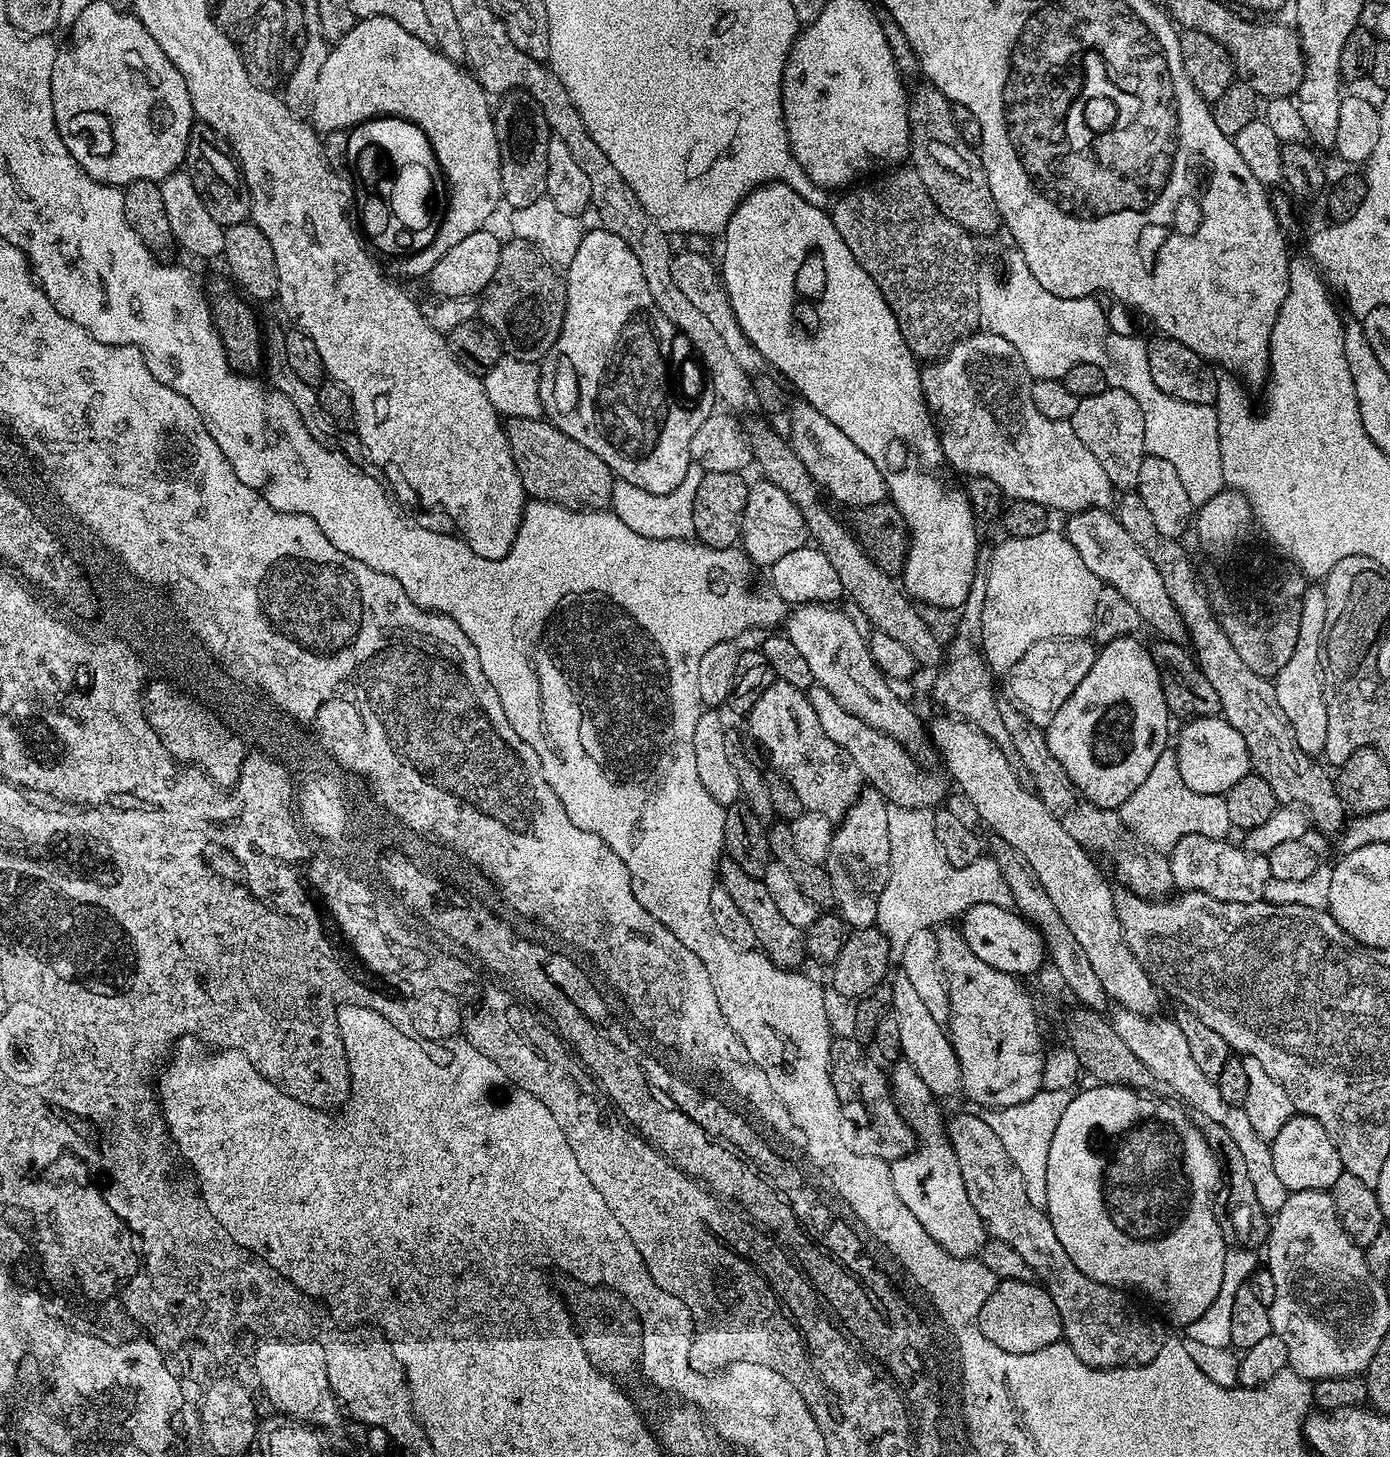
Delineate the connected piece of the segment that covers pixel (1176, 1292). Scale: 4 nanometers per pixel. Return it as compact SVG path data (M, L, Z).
M1097 1083L1092 1087L1096 1088L1077 1091L1073 1095L1070 1106L1062 1110L1062 1119L1058 1122L1058 1130L1054 1130L1054 1138L1050 1138L1050 1158L1046 1158L1046 1211L1054 1226L1054 1234L1058 1234L1058 1242L1062 1242L1062 1250L1066 1250L1070 1262L1074 1262L1074 1266L1078 1266L1086 1278L1094 1278L1094 1282L1102 1282L1129 1293L1141 1292L1149 1296L1174 1323L1186 1326L1202 1318L1210 1302L1218 1298L1218 1290L1222 1290L1222 1266L1226 1262L1228 1248L1212 1209L1214 1193L1222 1180L1220 1167L1206 1138L1202 1138L1198 1126L1194 1126L1187 1111L1179 1103L1171 1104L1173 1101L1168 1098L1153 1098L1137 1089L1126 1088L1123 1084Z

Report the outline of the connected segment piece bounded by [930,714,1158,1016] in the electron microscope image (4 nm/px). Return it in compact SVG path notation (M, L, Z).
M940 714L930 724L930 740L933 745L940 747L949 774L956 779L965 798L976 807L981 822L990 831L996 832L992 834L1014 846L1014 850L1018 850L1026 862L1030 862L1030 868L1034 870L1042 890L1050 894L1050 900L1054 902L1062 922L1066 922L1090 958L1090 966L1094 966L1094 974L1098 974L1098 982L1102 982L1105 997L1109 1001L1117 1000L1115 1003L1119 1007L1128 1008L1131 1012L1153 1015L1157 1011L1158 989L1124 941L1124 931L1116 913L1114 888L1096 869L1092 861L1095 859L1088 849L1074 842L1074 838L1062 830L1058 818L1046 810L1035 791L1026 784L1024 788L1023 782L1016 777L1017 769L1009 755L973 724Z

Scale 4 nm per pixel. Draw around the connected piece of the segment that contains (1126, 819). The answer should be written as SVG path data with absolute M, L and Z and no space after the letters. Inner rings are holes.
M1172 750L1158 754L1158 762L1154 762L1150 774L1146 774L1146 782L1142 782L1142 786L1120 804L1118 811L1124 825L1138 839L1157 850L1170 850L1190 834L1222 840L1233 831L1223 796L1190 790L1190 786L1182 782L1182 774L1178 774L1178 758Z

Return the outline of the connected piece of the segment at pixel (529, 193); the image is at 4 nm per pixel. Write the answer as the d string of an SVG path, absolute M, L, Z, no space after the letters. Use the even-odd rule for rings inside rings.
M522 91L506 92L499 97L500 105L494 108L496 121L496 137L498 138L498 150L500 151L500 177L502 178L502 190L500 191L503 203L509 204L509 209L530 206L546 196L546 150L550 139L550 129L546 122L546 114L542 114L542 106L534 102L530 94Z

